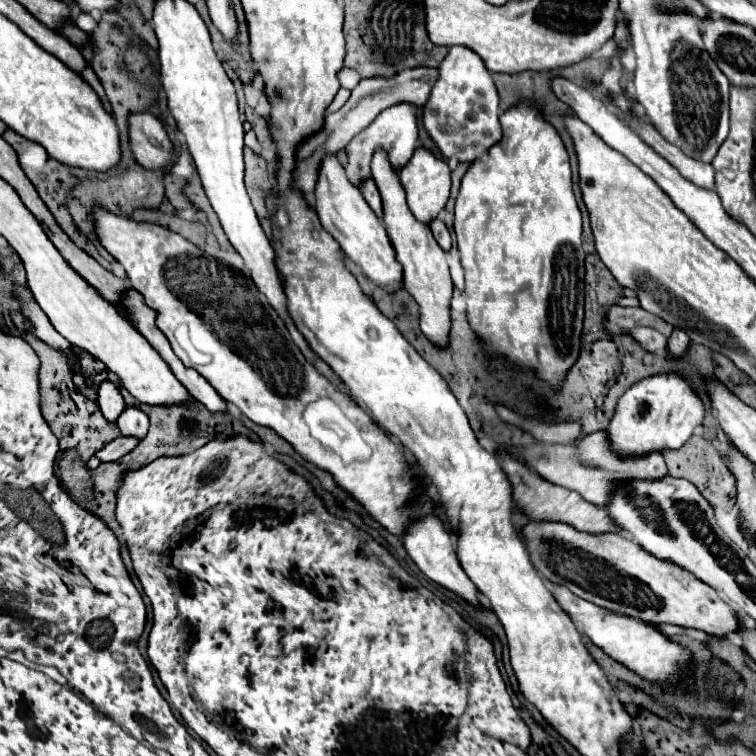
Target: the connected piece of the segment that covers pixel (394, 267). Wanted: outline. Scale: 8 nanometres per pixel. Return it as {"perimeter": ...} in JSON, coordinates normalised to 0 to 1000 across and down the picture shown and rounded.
{"perimeter":[[[446,204],[427,209],[422,220],[422,243],[417,243],[417,278],[425,291],[425,299],[448,320],[448,325],[459,333],[459,339],[480,354],[485,368],[491,368],[499,378],[509,381],[512,386],[525,384],[525,373],[530,365],[530,349],[522,341],[522,331],[512,315],[507,294],[496,286],[488,270],[480,265],[478,251],[459,238],[456,222],[448,214]]]}

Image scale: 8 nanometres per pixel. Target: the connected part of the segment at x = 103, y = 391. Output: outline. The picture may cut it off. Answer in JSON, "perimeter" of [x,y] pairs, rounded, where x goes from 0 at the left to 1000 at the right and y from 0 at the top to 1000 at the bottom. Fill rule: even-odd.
{"perimeter":[[[136,503],[136,505],[131,508],[128,534],[131,534],[136,550],[139,550],[144,558],[152,558],[155,550],[157,550],[157,548],[163,545],[163,540],[165,540],[165,529],[163,529],[157,513],[155,513],[149,505],[144,505],[144,503]]]}

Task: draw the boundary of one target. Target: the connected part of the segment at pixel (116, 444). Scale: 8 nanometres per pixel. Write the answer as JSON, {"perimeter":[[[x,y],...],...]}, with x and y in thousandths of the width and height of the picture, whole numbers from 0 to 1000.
{"perimeter":[[[157,577],[152,582],[147,582],[144,587],[139,587],[131,598],[128,598],[128,606],[134,611],[149,611],[149,608],[157,608],[160,603],[165,603],[168,598],[173,598],[179,590],[184,587],[184,582],[173,579],[173,577]]]}

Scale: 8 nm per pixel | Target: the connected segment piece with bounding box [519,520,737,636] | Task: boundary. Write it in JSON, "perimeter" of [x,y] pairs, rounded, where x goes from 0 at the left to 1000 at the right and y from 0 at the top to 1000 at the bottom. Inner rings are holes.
{"perimeter":[[[700,688],[687,706],[710,757],[729,772],[745,772],[761,788],[776,796],[784,796],[816,812],[845,817],[858,825],[893,825],[903,831],[930,833],[938,841],[964,841],[975,833],[972,807],[940,775],[919,767],[914,757],[903,757],[903,751],[893,751],[893,746],[882,746],[882,741],[872,741],[869,735],[851,730],[851,725],[845,725],[845,720],[835,717],[832,712],[824,712],[813,704],[806,704],[803,709],[776,709],[776,704],[766,704],[753,693],[713,693],[705,688]]]}

